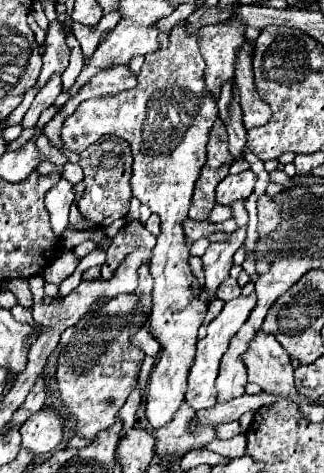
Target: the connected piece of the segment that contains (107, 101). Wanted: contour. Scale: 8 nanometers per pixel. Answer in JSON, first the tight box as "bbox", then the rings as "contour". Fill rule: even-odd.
{"bbox":[61,22,219,428],"contour":[[[179,22],[171,34],[169,34],[169,48],[157,50],[153,54],[145,56],[145,64],[139,72],[139,82],[135,88],[125,90],[111,98],[91,98],[79,104],[75,114],[71,114],[61,130],[61,138],[65,146],[71,152],[83,152],[93,142],[97,142],[101,136],[115,134],[131,144],[133,152],[133,172],[131,172],[131,190],[133,196],[151,208],[151,212],[159,214],[161,218],[161,232],[157,236],[157,244],[151,250],[151,276],[155,280],[153,288],[153,308],[151,308],[151,320],[149,320],[149,334],[161,344],[161,352],[157,356],[157,364],[151,370],[149,376],[149,388],[147,388],[147,420],[153,428],[165,426],[175,412],[179,410],[185,390],[187,390],[187,376],[189,368],[193,366],[195,356],[195,344],[197,344],[197,330],[205,318],[207,302],[201,300],[197,294],[193,294],[195,276],[189,268],[189,246],[185,244],[185,232],[183,232],[183,220],[187,218],[187,210],[191,204],[195,182],[201,174],[201,168],[207,160],[207,140],[209,130],[215,124],[219,112],[217,104],[211,96],[211,92],[205,86],[205,60],[199,52],[199,32],[187,32],[187,22]]]}

